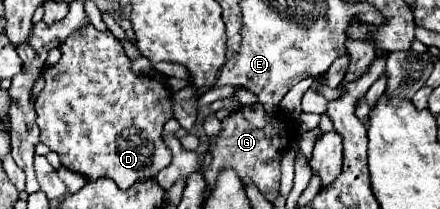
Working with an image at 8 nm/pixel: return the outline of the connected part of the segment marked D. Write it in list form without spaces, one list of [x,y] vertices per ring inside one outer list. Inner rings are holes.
[[[92,24],[70,34],[60,48],[62,58],[44,74],[46,84],[34,98],[40,142],[60,156],[64,168],[88,180],[110,178],[120,190],[126,190],[136,182],[154,178],[172,160],[172,152],[162,140],[164,122],[172,118],[172,92],[154,78],[132,74],[122,44],[112,34],[96,30]]]

